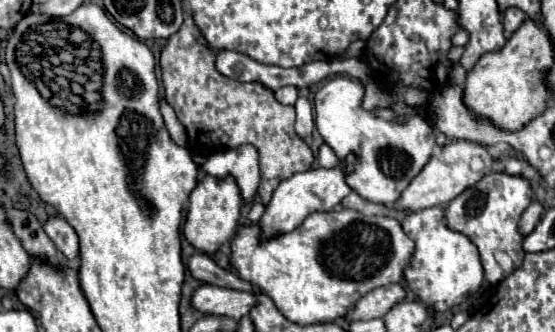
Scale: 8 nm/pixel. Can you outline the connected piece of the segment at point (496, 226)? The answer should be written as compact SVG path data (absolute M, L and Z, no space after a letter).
M488 173L474 187L466 189L456 199L452 199L446 209L448 227L468 235L472 243L478 247L482 267L486 271L486 281L490 285L498 285L508 275L496 261L494 257L496 251L504 251L512 259L514 269L520 267L524 259L524 249L522 249L524 235L518 231L518 219L524 213L524 209L530 205L530 201L532 201L532 189L526 179L504 173Z

